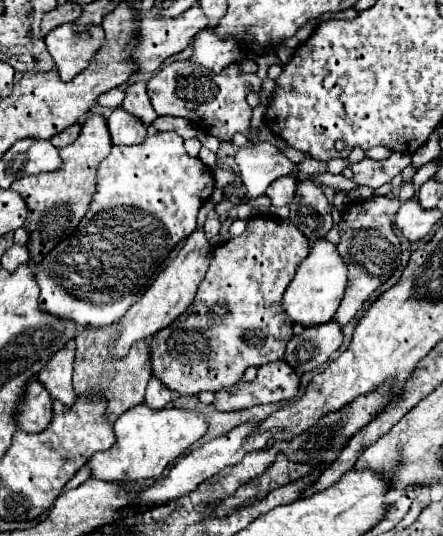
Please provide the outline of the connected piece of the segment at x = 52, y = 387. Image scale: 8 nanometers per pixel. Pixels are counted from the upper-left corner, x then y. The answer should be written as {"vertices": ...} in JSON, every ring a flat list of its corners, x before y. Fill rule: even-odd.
{"vertices":[[73,346,69,348,61,348,47,364,41,372,37,372,39,382,47,388,47,392,51,392,53,400,59,400,67,406,71,406,77,396,73,392,71,386,71,372,73,372,73,356,75,350]]}

